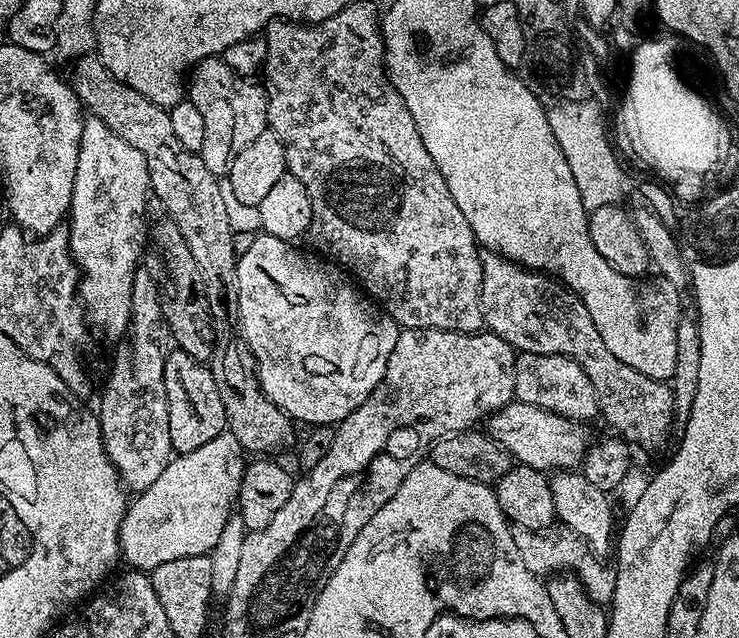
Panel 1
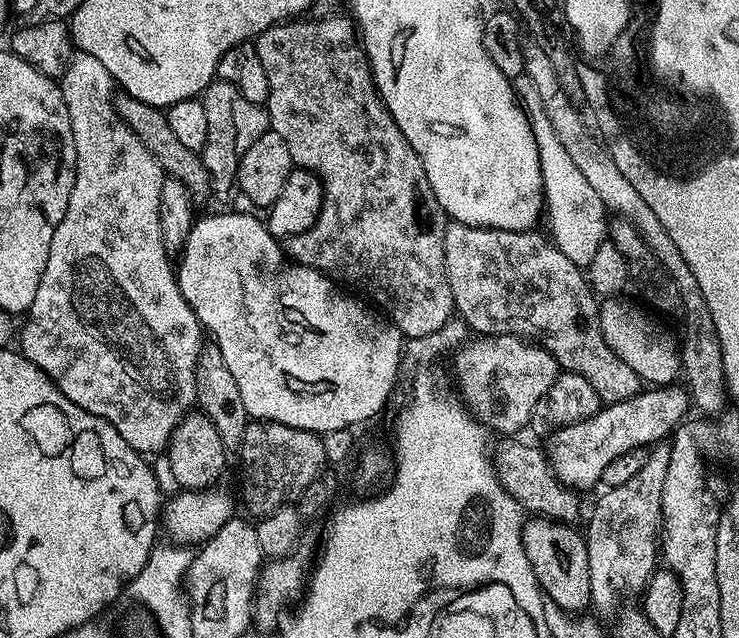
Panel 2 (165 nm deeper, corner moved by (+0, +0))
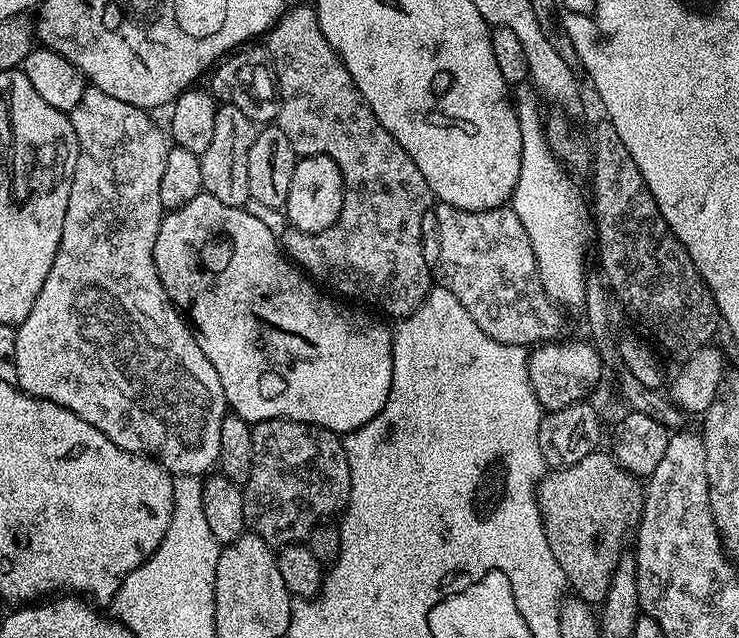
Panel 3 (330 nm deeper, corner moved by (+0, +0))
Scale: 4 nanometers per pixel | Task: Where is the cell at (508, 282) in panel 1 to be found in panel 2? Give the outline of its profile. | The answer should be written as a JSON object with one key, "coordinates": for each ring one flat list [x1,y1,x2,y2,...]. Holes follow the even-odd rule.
{"coordinates":[[455,222,449,223,445,227,444,265,446,266,446,278,450,282,450,290,452,291,452,303,459,319,471,331,473,328,473,333,476,334,486,336,519,336,529,342,539,344,540,347,552,355,561,369,582,374,582,378,586,378,586,382,590,382,590,386,594,386,594,390,600,395,601,401,615,402,636,395,642,388,640,376,634,374,634,370,630,370,630,366,626,366,626,362,622,362,622,358,618,358,618,354,614,354,614,350,610,350,610,346,606,346,606,338,602,338,602,330,600,329,600,304,598,303,596,293,588,285,587,275,581,271,578,265,570,262,570,258,566,258,566,254,562,254,562,250,558,250,547,235,541,234,539,236,538,233,539,231,536,230,515,232,514,230,502,230,501,228,475,228,469,224,457,224]]}

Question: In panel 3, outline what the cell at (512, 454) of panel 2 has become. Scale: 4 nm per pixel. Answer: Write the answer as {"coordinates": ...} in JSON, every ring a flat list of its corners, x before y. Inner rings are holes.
{"coordinates":[[604,450,591,452,586,458,582,458,582,462,569,468,549,471,544,479,539,481,538,499,544,522,544,536,550,542,550,550,554,550,554,558,558,558,558,566,562,566,567,587,571,591,573,588,576,591,573,593,579,599,593,606,603,605,610,590,614,570,625,555,624,539,627,538,628,531,630,536,633,530,639,529,645,497,645,485,637,477,631,476]]}

